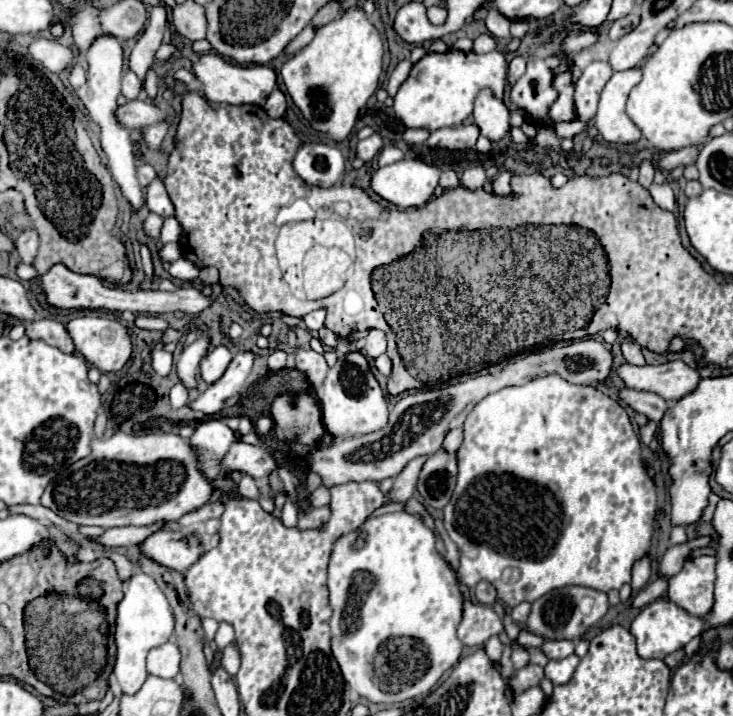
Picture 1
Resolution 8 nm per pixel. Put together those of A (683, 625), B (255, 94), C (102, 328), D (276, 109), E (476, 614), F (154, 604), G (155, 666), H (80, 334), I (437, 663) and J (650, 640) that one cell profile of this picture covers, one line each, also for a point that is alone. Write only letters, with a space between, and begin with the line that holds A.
A J
B
C H
D
E
F
G
I

